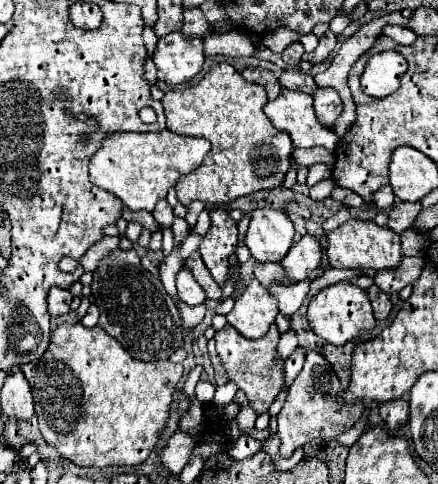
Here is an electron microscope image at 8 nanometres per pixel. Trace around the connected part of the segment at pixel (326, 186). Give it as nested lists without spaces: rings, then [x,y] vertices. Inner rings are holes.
[[[324,178],[322,182],[318,182],[316,186],[310,188],[310,198],[312,198],[312,200],[324,200],[324,198],[328,198],[328,196],[332,194],[334,186],[336,186],[336,184],[334,184],[332,178]]]

